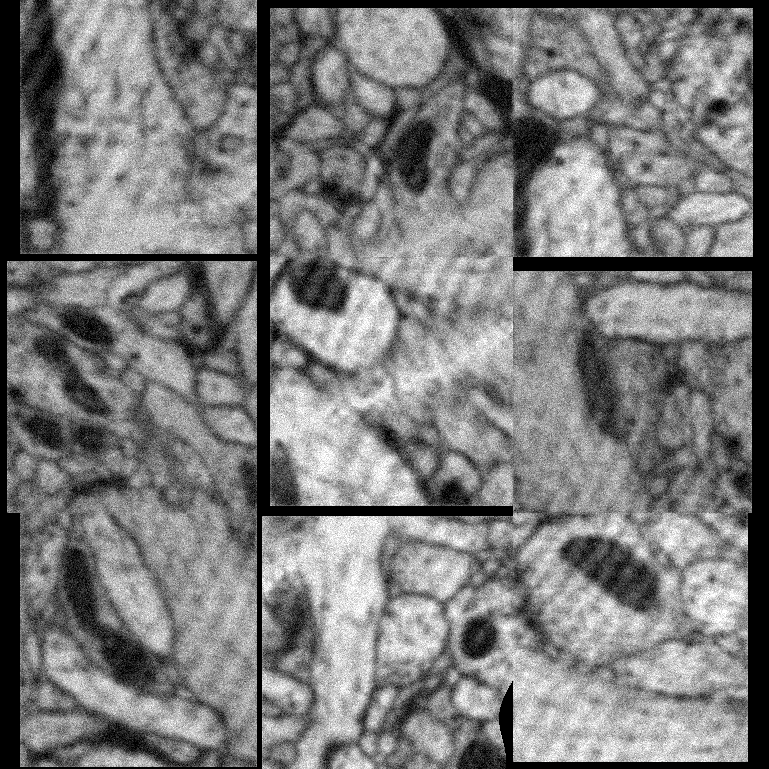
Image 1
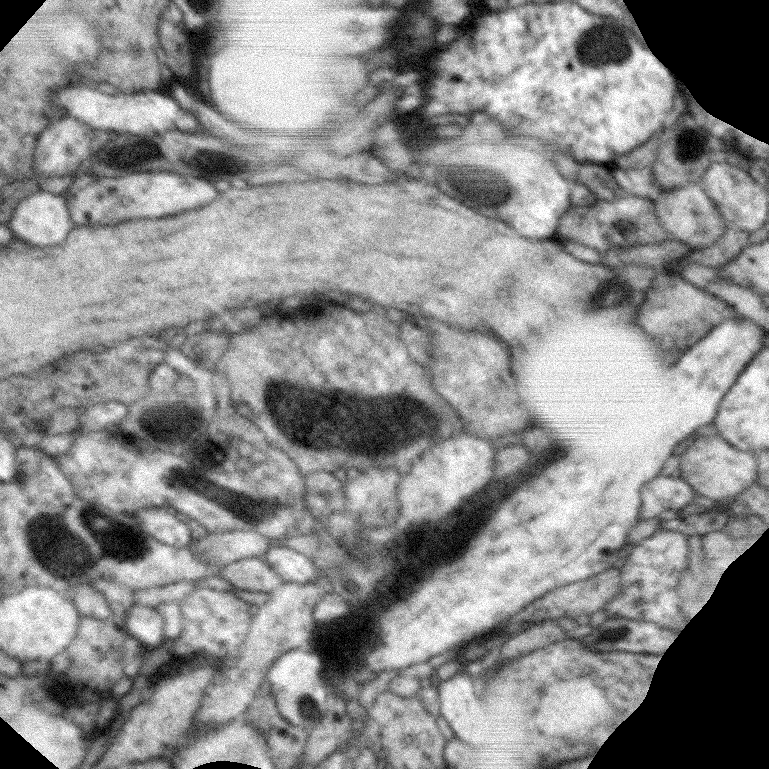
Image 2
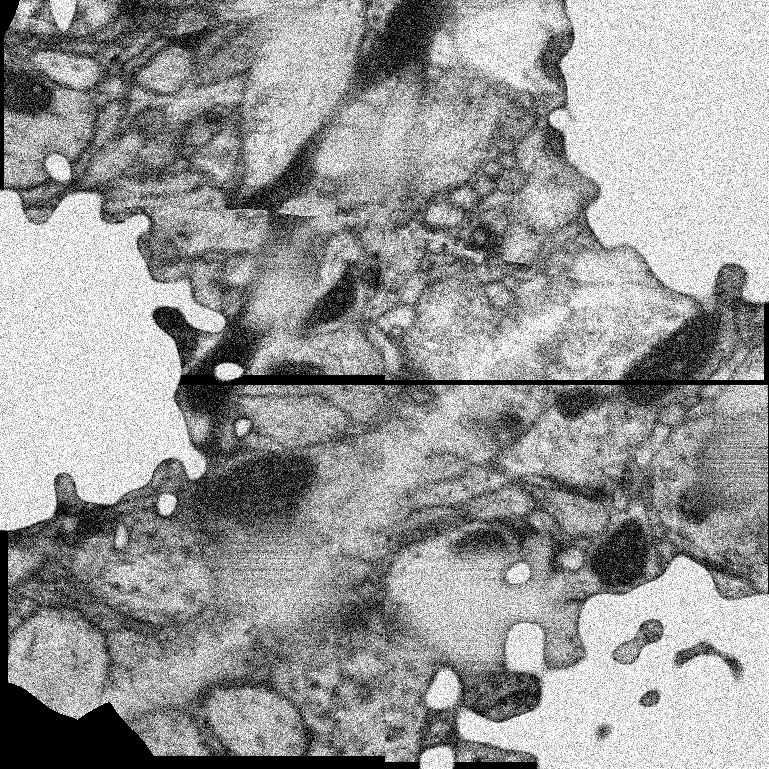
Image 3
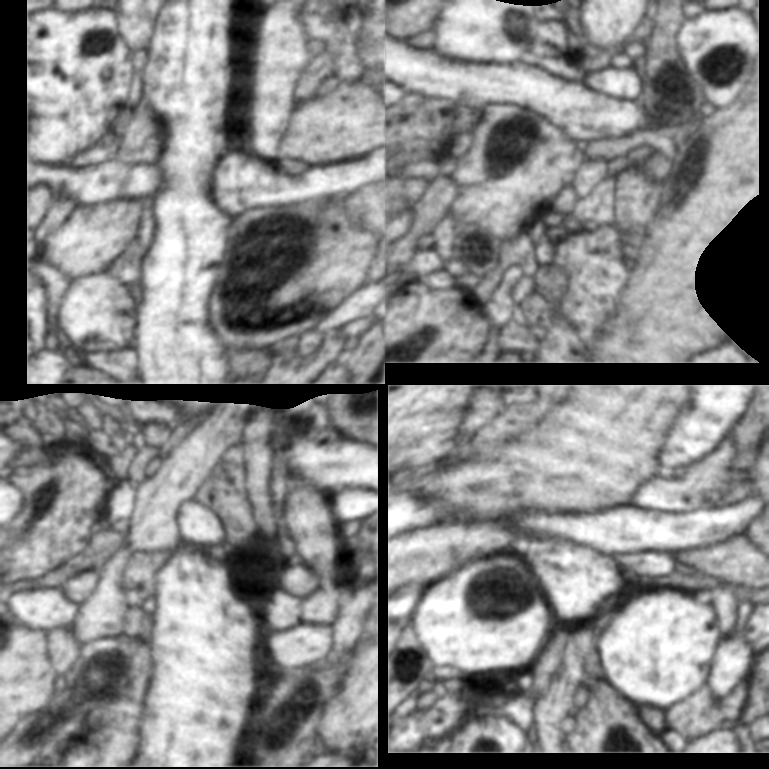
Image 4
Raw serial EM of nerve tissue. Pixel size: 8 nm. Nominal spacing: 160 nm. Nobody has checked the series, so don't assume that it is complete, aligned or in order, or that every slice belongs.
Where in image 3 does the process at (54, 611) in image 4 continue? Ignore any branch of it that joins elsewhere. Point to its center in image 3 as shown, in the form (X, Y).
(77, 73)

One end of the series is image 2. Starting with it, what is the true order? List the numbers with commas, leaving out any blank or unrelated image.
2, 1, 4, 3

